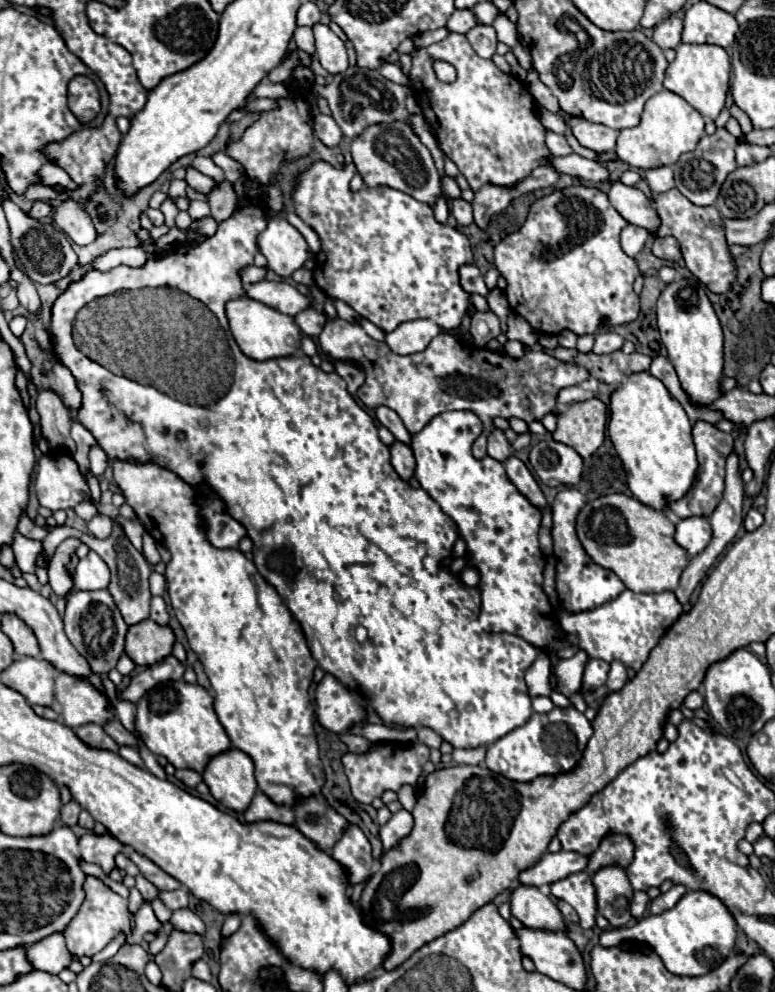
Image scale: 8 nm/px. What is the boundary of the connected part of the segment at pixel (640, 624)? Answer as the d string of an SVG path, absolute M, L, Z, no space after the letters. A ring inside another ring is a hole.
M625 589L617 599L607 601L605 605L585 611L585 613L567 613L561 611L561 627L567 633L579 637L577 649L585 649L589 657L603 661L621 661L633 671L639 671L647 661L651 649L659 643L665 631L683 615L683 605L673 591L661 593L633 593Z

